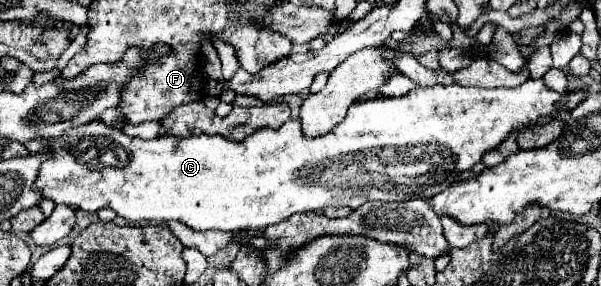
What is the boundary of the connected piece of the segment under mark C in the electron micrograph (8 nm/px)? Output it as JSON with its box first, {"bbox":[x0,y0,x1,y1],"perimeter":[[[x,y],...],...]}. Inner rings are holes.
{"bbox":[35,80,583,230],"perimeter":[[[527,80],[525,84],[521,84],[517,88],[479,88],[479,86],[461,86],[461,84],[449,84],[449,86],[435,84],[431,88],[413,88],[413,92],[407,92],[401,98],[385,98],[383,96],[383,98],[355,102],[347,110],[345,120],[341,124],[337,124],[331,132],[327,132],[325,136],[319,136],[319,138],[307,138],[301,132],[301,120],[299,118],[291,118],[291,120],[287,120],[277,130],[261,128],[261,130],[253,132],[251,136],[247,136],[241,142],[237,142],[237,140],[223,140],[223,136],[209,136],[206,134],[189,136],[187,138],[159,136],[159,138],[153,138],[153,140],[143,140],[143,138],[121,134],[113,126],[107,126],[107,124],[101,124],[101,122],[95,120],[91,124],[85,124],[85,126],[79,126],[79,128],[71,128],[71,130],[65,132],[65,136],[59,136],[59,138],[51,140],[49,150],[53,152],[53,156],[45,164],[41,164],[35,188],[39,188],[43,192],[43,198],[53,200],[55,204],[67,204],[67,206],[73,206],[73,208],[81,208],[85,212],[97,212],[99,208],[111,208],[111,210],[117,212],[117,216],[125,218],[131,224],[177,220],[177,222],[183,222],[185,226],[189,226],[193,230],[261,230],[261,228],[267,228],[271,224],[279,224],[279,222],[287,220],[291,214],[323,210],[327,206],[351,206],[351,208],[359,208],[367,200],[381,200],[381,202],[397,200],[397,202],[403,202],[403,200],[409,200],[409,198],[415,198],[415,196],[419,196],[423,200],[429,200],[431,196],[441,192],[447,184],[457,182],[459,174],[463,170],[469,170],[471,166],[481,162],[481,156],[487,150],[497,148],[511,130],[527,128],[527,126],[535,124],[537,118],[553,118],[561,110],[573,110],[581,100],[583,100],[581,92],[571,92],[565,98],[565,96],[553,92],[553,90],[547,90],[541,80]]]}

